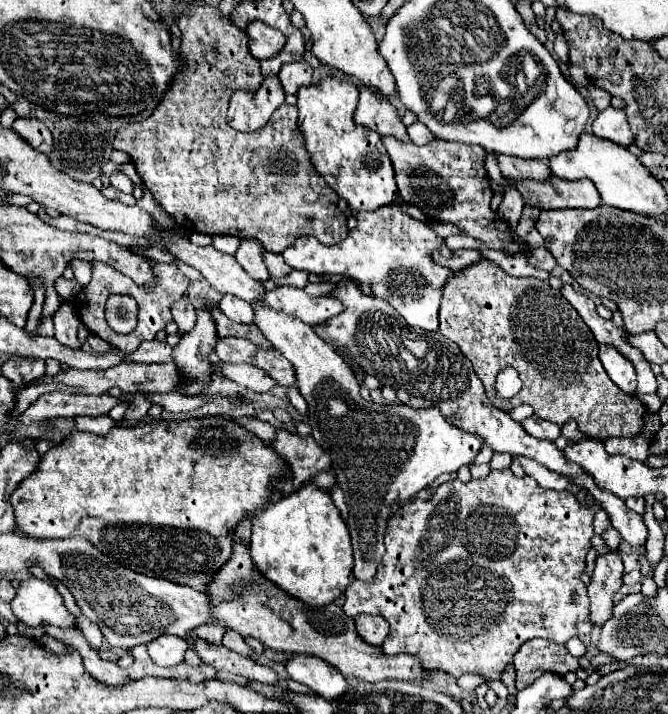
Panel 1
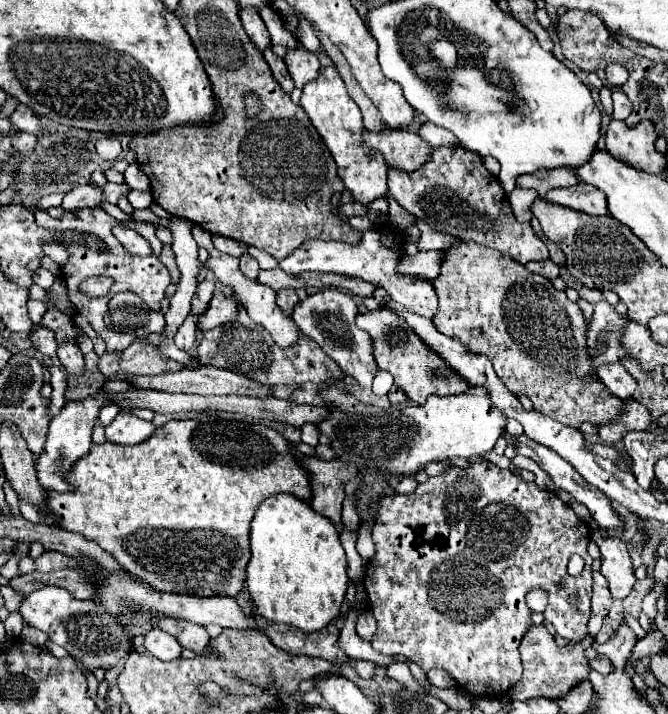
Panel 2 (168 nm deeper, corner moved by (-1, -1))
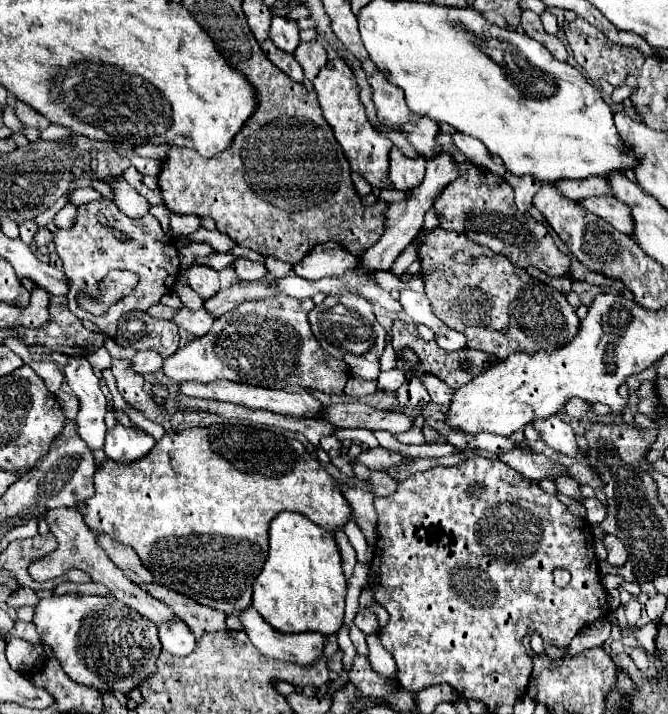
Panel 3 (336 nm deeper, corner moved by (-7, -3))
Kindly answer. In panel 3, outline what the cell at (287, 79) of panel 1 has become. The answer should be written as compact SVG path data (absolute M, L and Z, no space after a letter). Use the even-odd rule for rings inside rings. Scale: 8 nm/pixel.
M314 40L314 42L300 42L300 46L294 52L294 58L300 62L306 80L314 80L318 76L318 72L328 62L326 60L326 50L324 50L324 46L318 40Z

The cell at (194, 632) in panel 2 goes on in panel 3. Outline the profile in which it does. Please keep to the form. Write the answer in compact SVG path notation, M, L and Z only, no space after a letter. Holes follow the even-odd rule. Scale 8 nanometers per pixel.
M54 508L54 510L48 510L44 514L44 520L48 522L50 526L50 532L56 536L58 540L58 548L50 554L50 556L44 556L42 560L38 562L32 562L30 564L30 576L38 582L44 582L44 580L50 580L50 578L58 578L62 576L66 570L70 568L80 568L84 572L88 572L94 582L100 582L104 586L110 588L110 592L120 600L124 602L126 606L134 608L138 614L142 614L146 620L154 622L156 626L164 624L164 622L172 622L176 618L176 614L166 606L162 604L160 600L152 598L150 594L146 594L144 590L140 590L136 584L132 584L130 580L126 580L126 576L110 562L110 558L104 554L104 550L98 546L96 542L96 534L90 532L90 528L86 528L84 524L84 518L78 510L74 508Z

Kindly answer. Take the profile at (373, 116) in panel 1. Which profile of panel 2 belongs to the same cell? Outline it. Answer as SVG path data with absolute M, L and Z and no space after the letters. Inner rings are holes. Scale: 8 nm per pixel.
M386 130L380 134L366 132L364 144L374 150L380 150L388 168L404 172L420 168L424 162L428 162L428 156L432 152L432 146L428 146L428 142L408 130Z

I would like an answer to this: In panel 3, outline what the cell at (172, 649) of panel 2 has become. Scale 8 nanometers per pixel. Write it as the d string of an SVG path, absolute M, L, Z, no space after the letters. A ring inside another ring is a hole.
M174 620L174 624L158 626L158 638L162 642L162 650L174 656L188 656L196 646L190 628L182 620Z

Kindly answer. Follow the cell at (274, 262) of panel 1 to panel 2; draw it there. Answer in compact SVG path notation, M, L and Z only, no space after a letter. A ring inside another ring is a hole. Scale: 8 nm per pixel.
M250 246L250 248L248 248L248 254L258 260L258 264L260 264L262 270L270 270L270 268L276 268L276 266L278 266L278 260L272 258L272 256L270 256L268 252L264 252L264 250L258 250L258 248L252 248L252 246Z

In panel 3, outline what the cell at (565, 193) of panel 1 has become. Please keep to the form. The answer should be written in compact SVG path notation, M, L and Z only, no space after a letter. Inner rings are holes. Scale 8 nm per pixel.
M590 196L578 202L586 212L594 212L596 216L600 216L602 220L610 222L616 230L626 232L632 236L632 216L630 216L630 208L626 208L626 204L618 202L614 196Z

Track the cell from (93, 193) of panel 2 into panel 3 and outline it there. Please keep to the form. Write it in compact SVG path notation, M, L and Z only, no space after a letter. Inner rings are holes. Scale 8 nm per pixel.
M68 202L68 204L66 204L66 206L56 214L54 222L56 222L58 228L70 228L70 226L74 224L76 216L78 216L78 206L74 206L74 204Z

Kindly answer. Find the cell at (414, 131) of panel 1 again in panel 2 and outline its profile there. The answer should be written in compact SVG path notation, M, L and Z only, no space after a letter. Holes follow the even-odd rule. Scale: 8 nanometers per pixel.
M432 122L422 124L420 136L422 136L430 146L434 146L434 148L436 148L436 146L460 146L458 138L452 136L450 130L444 130L444 128L440 128L440 126L432 124Z

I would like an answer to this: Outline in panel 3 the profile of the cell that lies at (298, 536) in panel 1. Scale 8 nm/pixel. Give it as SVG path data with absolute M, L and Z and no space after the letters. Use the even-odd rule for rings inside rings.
M280 512L270 522L268 538L270 538L270 552L262 572L254 580L252 606L270 626L274 626L284 634L288 632L320 632L324 636L336 634L344 620L346 578L342 572L340 550L334 536L298 512Z

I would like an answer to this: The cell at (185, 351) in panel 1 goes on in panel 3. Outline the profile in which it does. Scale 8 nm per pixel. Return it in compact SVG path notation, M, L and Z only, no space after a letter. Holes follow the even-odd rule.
M194 264L194 266L188 268L188 284L190 284L190 288L192 288L202 300L212 298L212 296L220 290L218 274L216 274L212 268L198 266L198 264Z

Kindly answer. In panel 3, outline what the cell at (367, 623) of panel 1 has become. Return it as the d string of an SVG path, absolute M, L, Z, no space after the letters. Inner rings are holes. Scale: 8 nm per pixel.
M360 608L356 618L354 618L354 624L368 636L368 634L376 634L380 630L378 626L378 618L368 610L368 608Z

